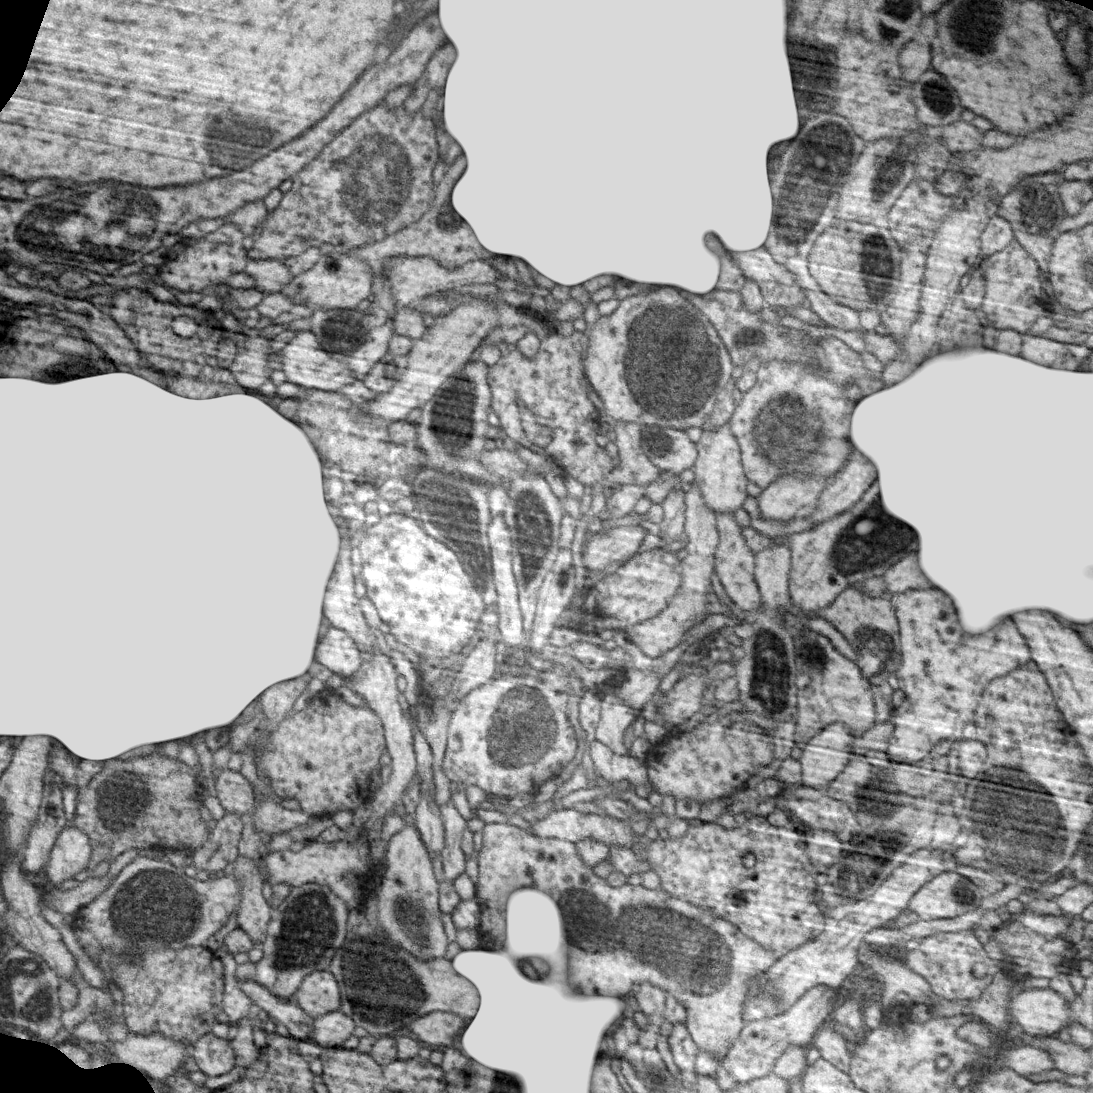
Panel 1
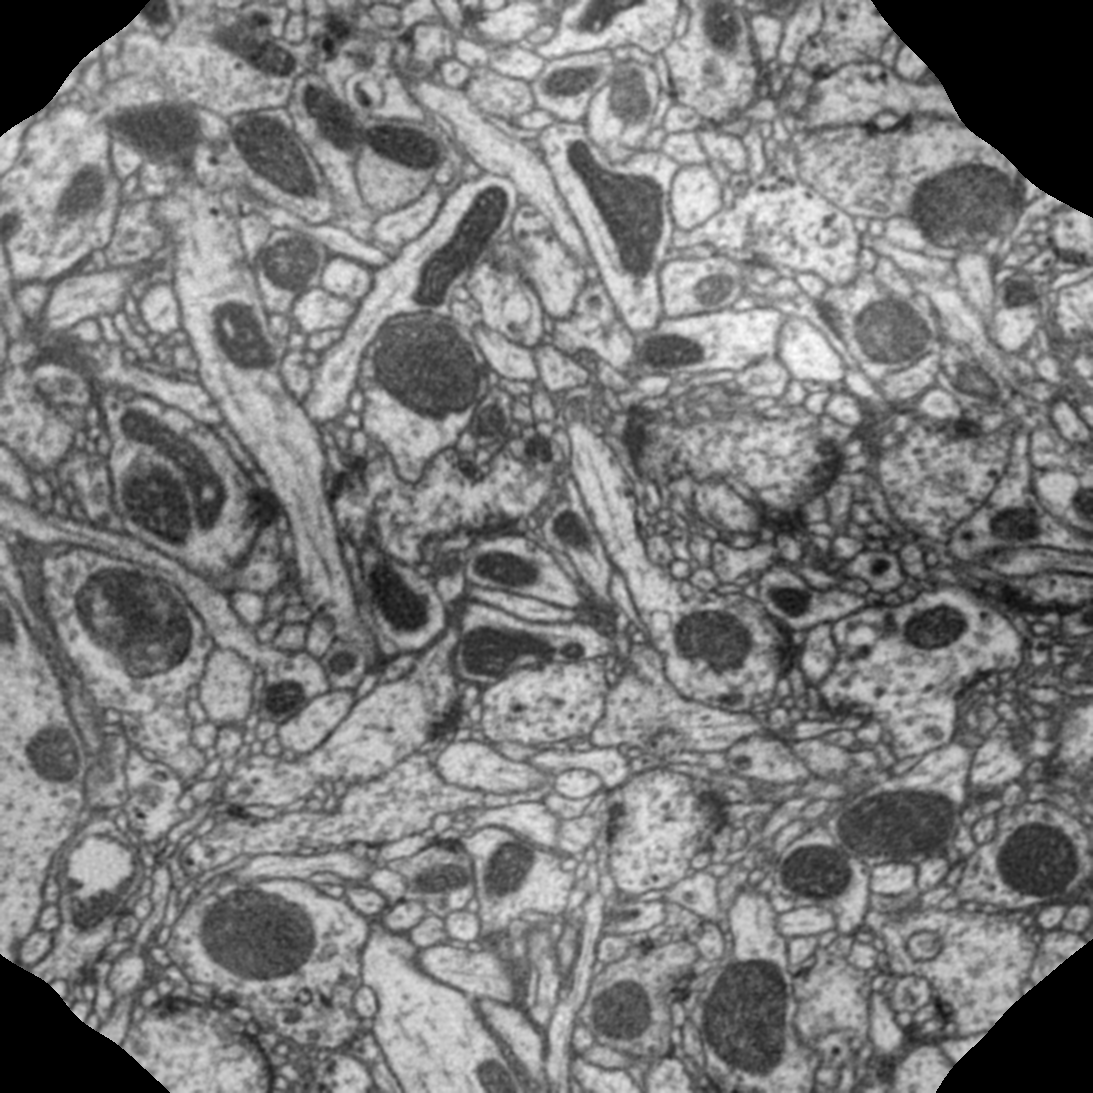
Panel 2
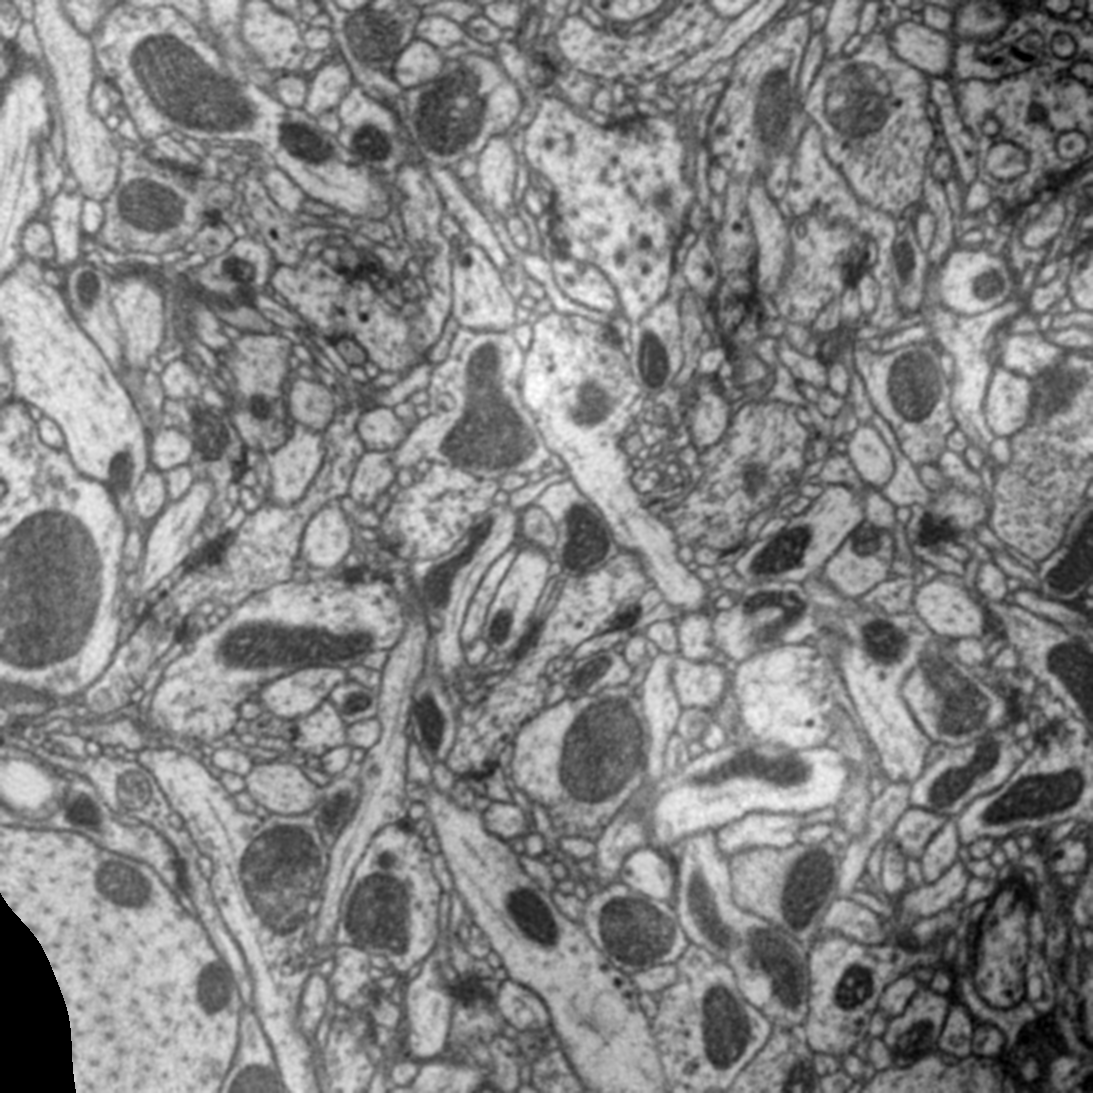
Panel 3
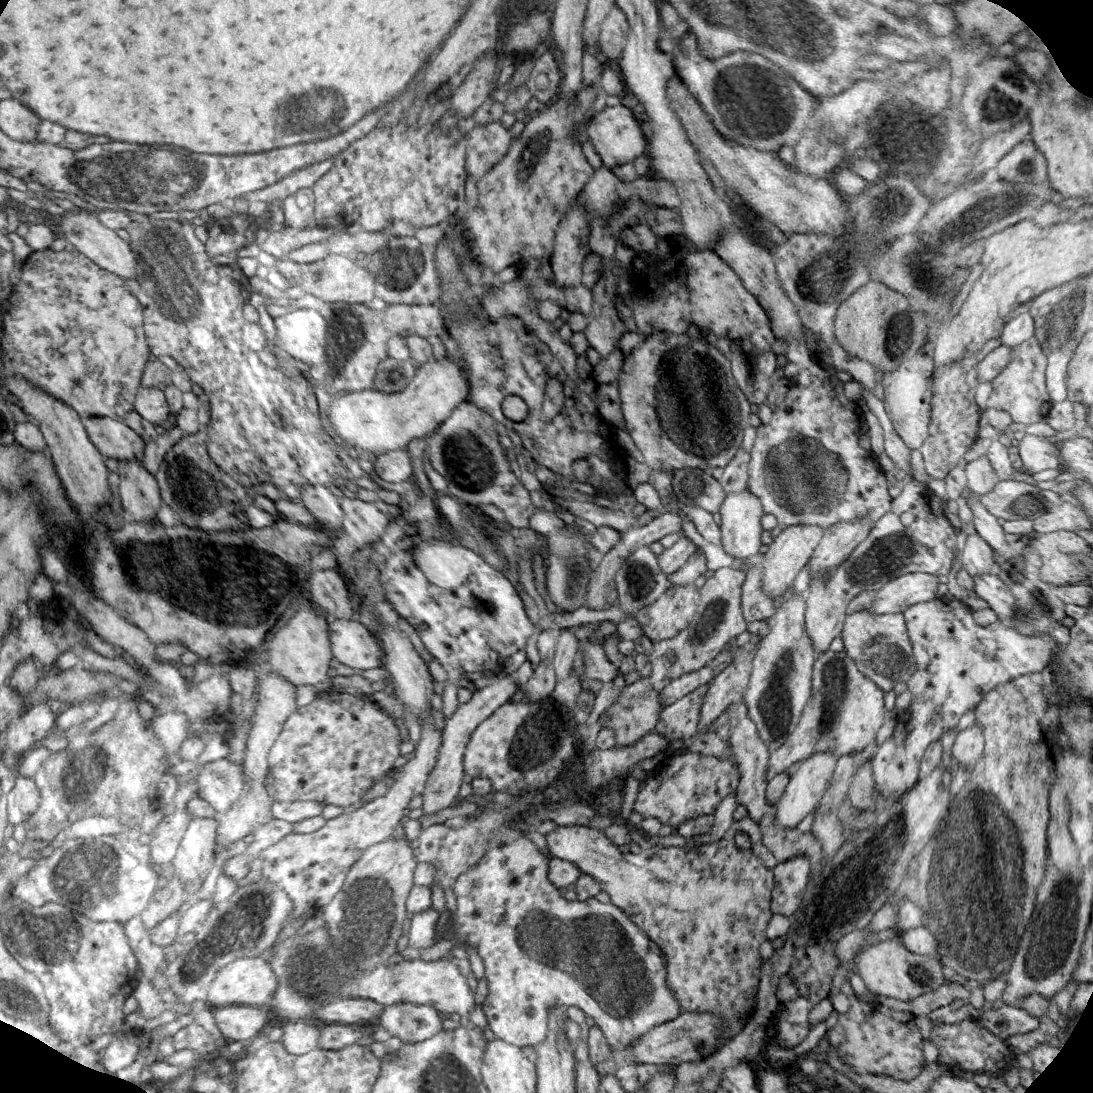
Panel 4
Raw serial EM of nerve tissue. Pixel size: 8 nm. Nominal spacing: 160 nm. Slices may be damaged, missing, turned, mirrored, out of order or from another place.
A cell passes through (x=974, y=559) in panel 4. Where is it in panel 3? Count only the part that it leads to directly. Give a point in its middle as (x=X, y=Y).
(x=992, y=582)

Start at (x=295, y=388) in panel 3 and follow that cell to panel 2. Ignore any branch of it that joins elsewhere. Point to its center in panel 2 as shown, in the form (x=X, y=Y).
(x=578, y=834)

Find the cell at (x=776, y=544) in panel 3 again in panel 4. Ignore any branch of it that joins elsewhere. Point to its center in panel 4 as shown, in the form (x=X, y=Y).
(x=841, y=708)

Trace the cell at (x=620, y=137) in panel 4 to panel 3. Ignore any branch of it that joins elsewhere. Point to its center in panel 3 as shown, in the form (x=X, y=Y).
(x=525, y=1011)

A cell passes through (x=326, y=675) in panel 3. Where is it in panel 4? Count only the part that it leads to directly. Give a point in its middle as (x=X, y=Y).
(x=302, y=334)

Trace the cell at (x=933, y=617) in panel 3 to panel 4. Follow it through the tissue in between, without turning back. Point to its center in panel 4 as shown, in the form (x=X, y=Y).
(x=918, y=587)

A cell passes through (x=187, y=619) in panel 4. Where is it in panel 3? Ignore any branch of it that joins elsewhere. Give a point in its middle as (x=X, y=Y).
(x=258, y=418)

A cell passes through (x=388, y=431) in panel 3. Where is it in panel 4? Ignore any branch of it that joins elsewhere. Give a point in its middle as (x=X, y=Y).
(x=355, y=645)

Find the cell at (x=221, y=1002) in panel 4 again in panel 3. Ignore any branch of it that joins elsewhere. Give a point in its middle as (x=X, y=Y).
(x=420, y=62)

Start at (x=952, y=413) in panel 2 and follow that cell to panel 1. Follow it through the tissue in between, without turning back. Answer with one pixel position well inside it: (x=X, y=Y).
(x=824, y=847)

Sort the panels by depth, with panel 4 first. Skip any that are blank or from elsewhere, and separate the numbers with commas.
4, 1, 2, 3

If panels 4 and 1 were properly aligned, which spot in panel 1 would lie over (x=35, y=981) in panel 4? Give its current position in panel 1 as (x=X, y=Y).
(x=122, y=1001)

